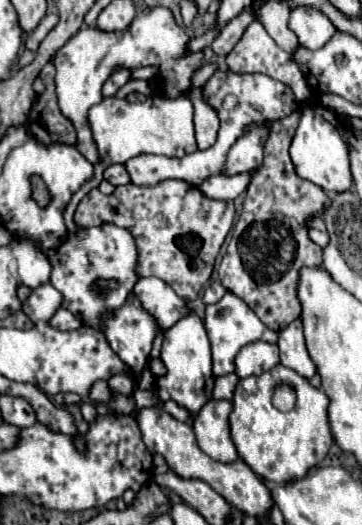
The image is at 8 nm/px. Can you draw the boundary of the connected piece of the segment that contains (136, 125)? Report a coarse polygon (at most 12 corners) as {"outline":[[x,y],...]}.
{"outline":[[187,96],[103,98],[89,110],[101,154],[95,176],[65,208],[99,186],[105,166],[139,154],[197,150]]}

